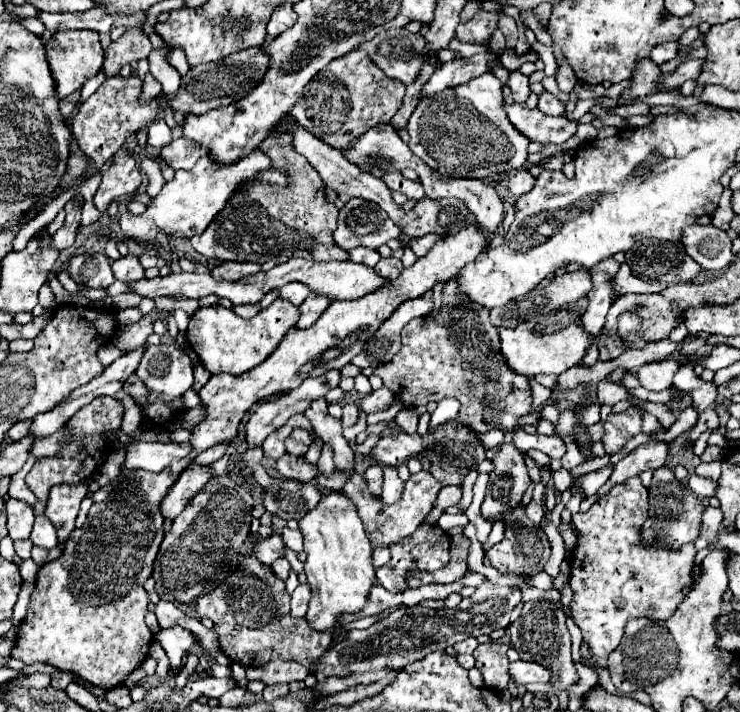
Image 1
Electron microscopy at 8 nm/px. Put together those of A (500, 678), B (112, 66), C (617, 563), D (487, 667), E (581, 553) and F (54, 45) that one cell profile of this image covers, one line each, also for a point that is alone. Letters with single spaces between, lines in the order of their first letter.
A D
B
C E
F

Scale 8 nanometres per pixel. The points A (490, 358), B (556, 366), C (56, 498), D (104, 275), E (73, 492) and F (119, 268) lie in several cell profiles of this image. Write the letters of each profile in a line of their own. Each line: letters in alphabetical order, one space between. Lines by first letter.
A
B
C E
D
F

